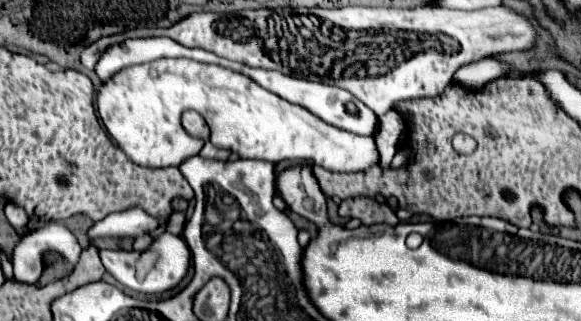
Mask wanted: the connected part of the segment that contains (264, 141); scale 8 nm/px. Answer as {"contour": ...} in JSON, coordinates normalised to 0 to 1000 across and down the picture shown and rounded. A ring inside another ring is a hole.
{"contour":[[[318,184],[260,190],[250,202],[229,202],[222,215],[212,215],[194,246],[181,252],[181,265],[167,283],[167,352],[184,414],[219,477],[225,502],[250,520],[291,520],[291,514],[305,520],[312,514],[312,502],[346,470],[346,433],[322,421],[322,408],[312,389],[312,358],[322,340],[336,340],[339,352],[349,358],[349,371],[356,377],[363,402],[360,439],[370,458],[408,470],[411,489],[418,495],[453,495],[466,508],[532,502],[539,514],[549,514],[577,539],[635,533],[649,520],[656,502],[656,483],[642,427],[621,427],[601,408],[587,408],[552,377],[549,364],[532,352],[525,333],[504,327],[484,308],[480,296],[463,290],[460,277],[432,252],[429,240],[387,209],[373,209],[373,202],[346,202],[339,190],[318,190]]]}

